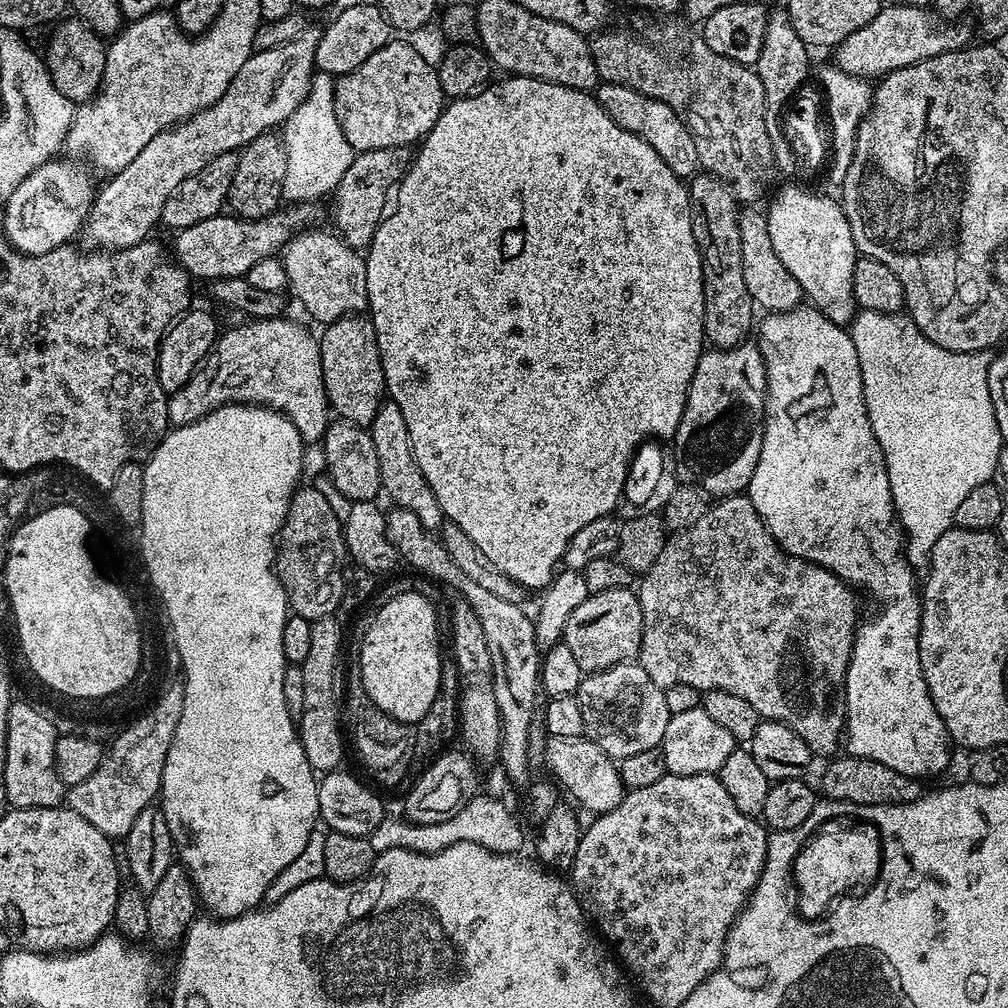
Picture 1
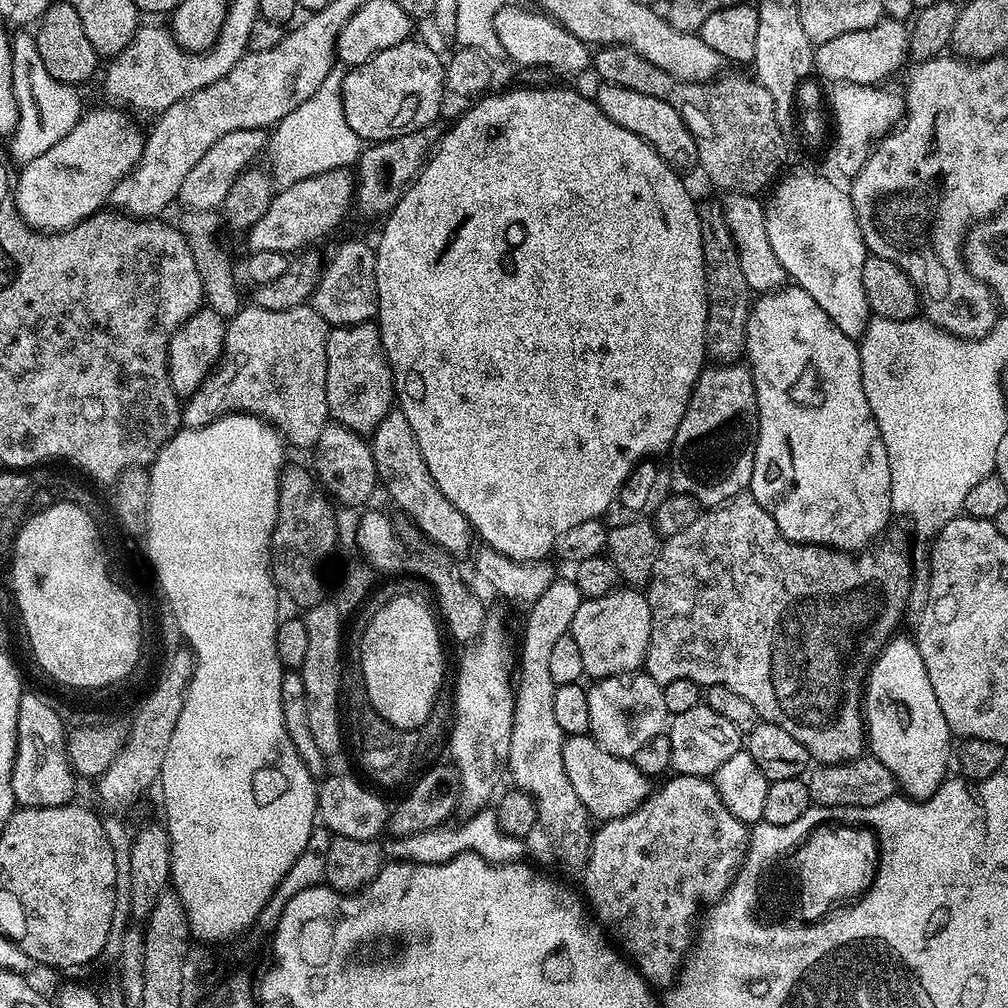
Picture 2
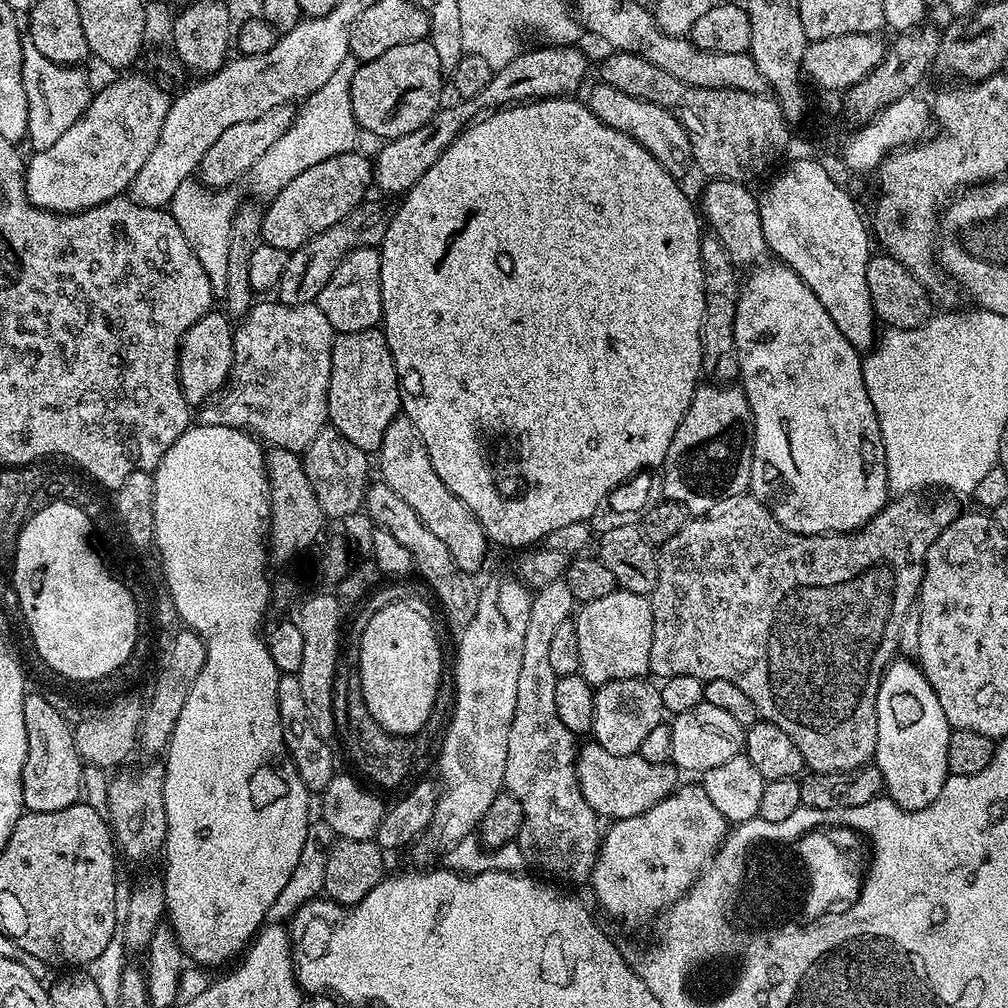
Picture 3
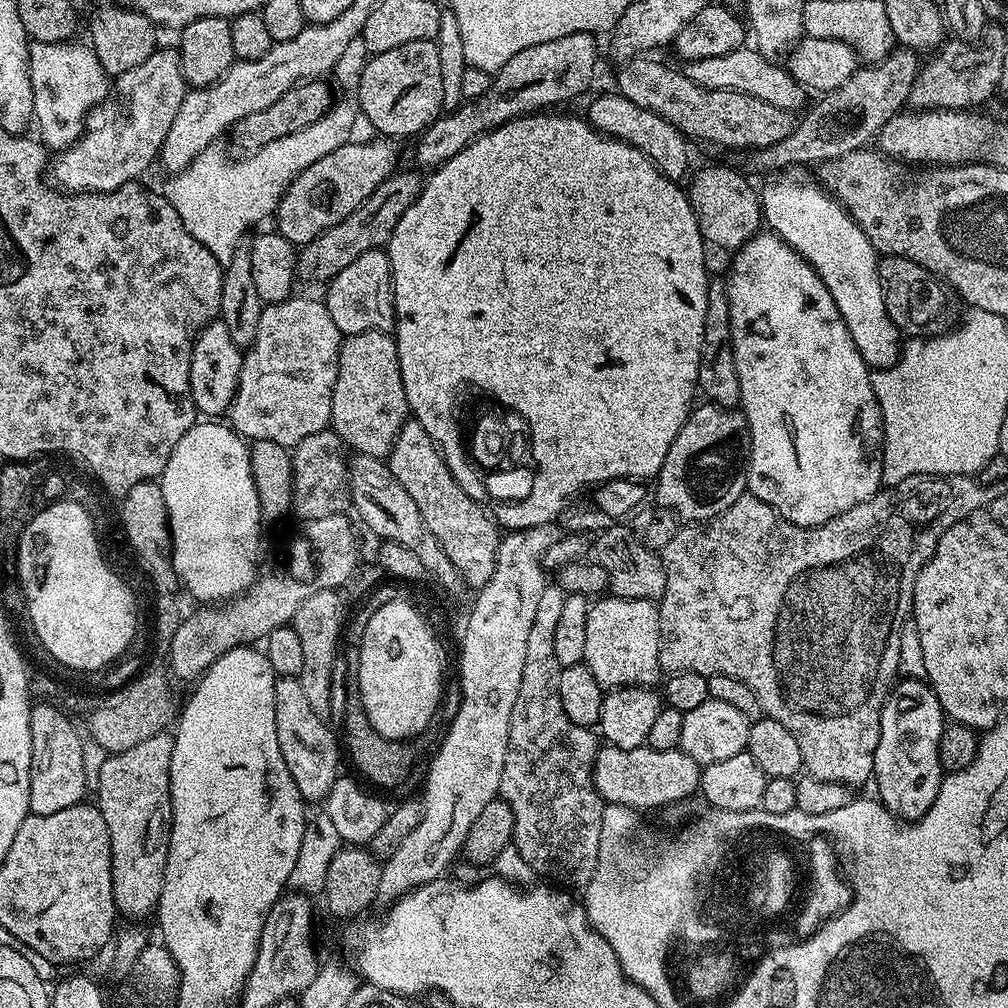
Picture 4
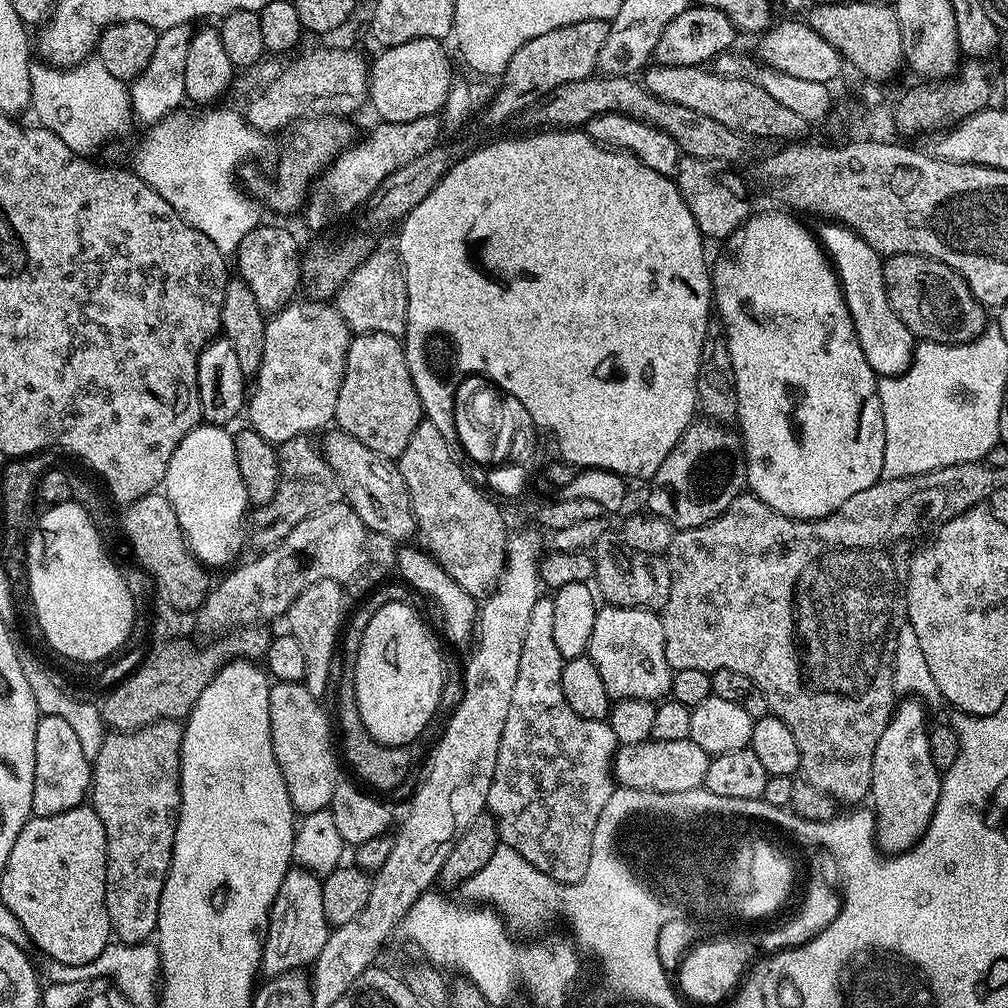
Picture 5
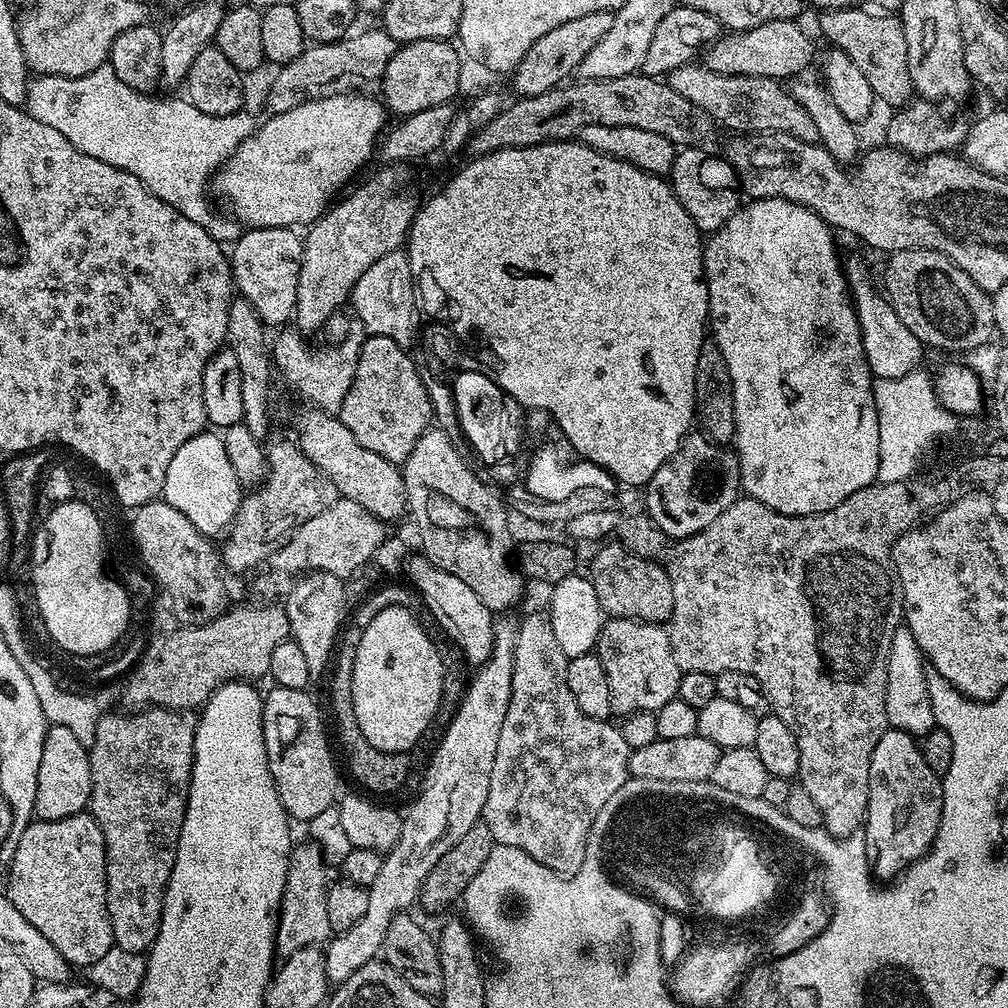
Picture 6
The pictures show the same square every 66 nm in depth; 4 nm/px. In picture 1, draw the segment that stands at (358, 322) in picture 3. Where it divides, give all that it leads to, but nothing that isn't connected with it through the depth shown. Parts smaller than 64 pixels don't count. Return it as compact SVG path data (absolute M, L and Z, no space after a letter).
M308 230L297 231L282 249L290 292L300 299L301 306L320 326L332 324L343 316L363 313L368 306L364 256L331 231L304 231Z

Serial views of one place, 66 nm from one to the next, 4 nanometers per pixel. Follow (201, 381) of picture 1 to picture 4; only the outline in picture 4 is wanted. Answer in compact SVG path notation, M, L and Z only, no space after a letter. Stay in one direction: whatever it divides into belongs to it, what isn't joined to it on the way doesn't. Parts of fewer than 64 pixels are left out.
M296 294L281 304L265 304L258 318L258 334L254 334L254 342L243 353L240 385L226 413L232 431L248 442L255 439L278 442L278 446L291 450L302 438L310 438L310 434L329 427L341 339L342 334L338 326L334 326L334 318L330 318L323 299L307 300Z

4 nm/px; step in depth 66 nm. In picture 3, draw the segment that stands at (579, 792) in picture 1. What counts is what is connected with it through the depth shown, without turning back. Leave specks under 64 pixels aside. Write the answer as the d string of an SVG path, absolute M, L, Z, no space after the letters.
M594 742L581 747L576 753L576 773L582 794L586 802L596 811L597 817L609 816L609 821L625 820L634 818L650 806L662 802L678 787L678 769L675 764L655 764L646 762L638 754L635 756L615 756L607 750L602 750Z

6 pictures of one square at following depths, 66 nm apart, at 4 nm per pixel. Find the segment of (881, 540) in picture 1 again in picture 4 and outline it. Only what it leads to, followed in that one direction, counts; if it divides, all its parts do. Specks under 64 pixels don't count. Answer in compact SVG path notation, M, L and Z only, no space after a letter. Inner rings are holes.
M761 230L751 236L745 244L735 249L732 269L726 275L728 301L730 302L730 326L732 327L732 349L734 362L738 370L740 383L740 403L748 429L752 449L748 451L748 486L747 491L762 502L766 502L782 519L789 520L803 528L813 528L819 524L838 518L846 510L858 506L858 502L866 502L875 492L879 492L884 479L884 419L880 417L880 403L872 395L872 372L868 364L858 354L858 346L850 338L850 330L846 330L846 322L838 314L830 292L818 278L815 270L802 259L797 252L781 236L771 230ZM901 679L893 684L892 691L884 699L872 775L875 795L897 820L920 820L922 814L934 806L934 798L938 798L940 784L946 775L938 758L938 742L945 723L942 706L923 679Z

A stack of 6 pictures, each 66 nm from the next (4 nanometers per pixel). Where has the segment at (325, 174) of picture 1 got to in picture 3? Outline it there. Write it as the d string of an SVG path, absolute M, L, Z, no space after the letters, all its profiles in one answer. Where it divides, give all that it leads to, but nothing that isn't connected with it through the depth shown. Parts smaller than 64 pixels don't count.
M349 55L334 70L334 74L318 91L312 93L303 101L302 107L296 113L290 130L262 154L262 158L254 165L250 173L252 188L261 192L264 198L277 196L280 191L302 170L310 166L318 166L318 162L326 162L326 158L334 158L343 152L351 152L357 147L356 132L358 125L354 118L354 106L351 102L350 84L356 73L358 61L355 56Z

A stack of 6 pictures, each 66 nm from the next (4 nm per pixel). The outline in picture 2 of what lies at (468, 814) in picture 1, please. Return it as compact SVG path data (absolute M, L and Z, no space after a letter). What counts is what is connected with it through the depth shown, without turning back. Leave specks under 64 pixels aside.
M483 808L476 813L471 813L466 819L465 824L460 826L441 826L432 828L429 831L422 831L414 835L406 836L392 836L392 846L382 846L385 855L396 862L407 862L413 864L441 864L444 861L450 861L462 853L474 852L479 854L484 860L492 860L495 858L497 861L504 862L509 859L508 856L512 852L512 847L517 846L518 840L512 836L508 836L502 831L499 826L498 818L495 811L488 808Z

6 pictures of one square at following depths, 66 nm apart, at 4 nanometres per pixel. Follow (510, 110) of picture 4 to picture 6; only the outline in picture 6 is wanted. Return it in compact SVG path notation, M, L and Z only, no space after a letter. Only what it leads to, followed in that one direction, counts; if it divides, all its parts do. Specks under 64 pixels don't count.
M615 11L582 14L582 18L573 18L570 22L562 22L562 26L554 26L550 34L542 34L542 38L538 38L538 42L534 42L530 50L526 50L522 62L518 62L518 66L511 73L515 95L533 96L551 88L561 87L571 77L568 75L579 69L586 54L594 50L594 46L610 31L610 26L614 26L615 21Z

